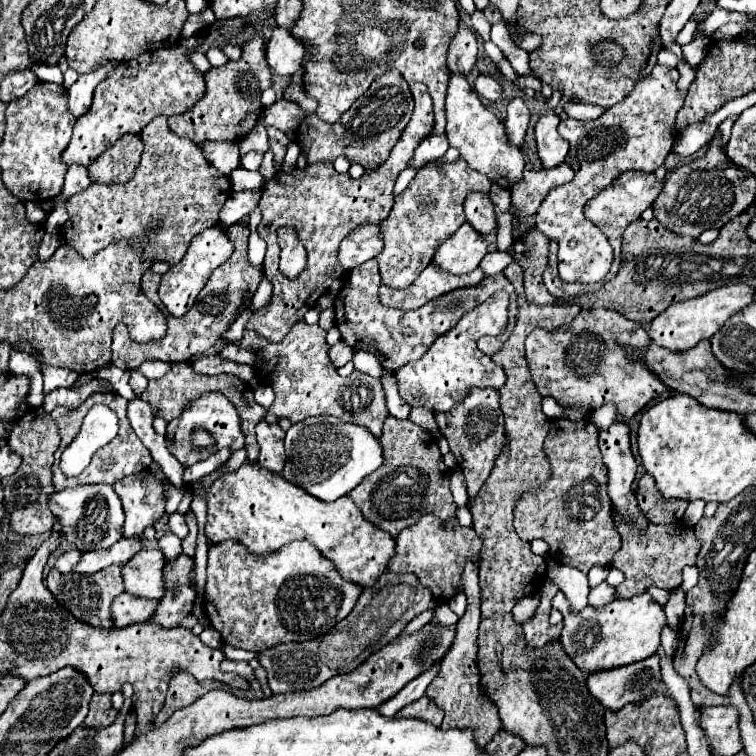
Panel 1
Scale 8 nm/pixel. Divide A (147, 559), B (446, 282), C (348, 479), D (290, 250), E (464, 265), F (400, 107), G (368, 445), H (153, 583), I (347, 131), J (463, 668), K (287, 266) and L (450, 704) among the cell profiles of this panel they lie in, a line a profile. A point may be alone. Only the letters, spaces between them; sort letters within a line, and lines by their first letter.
A H
B
C G
D K
E
F I
J L

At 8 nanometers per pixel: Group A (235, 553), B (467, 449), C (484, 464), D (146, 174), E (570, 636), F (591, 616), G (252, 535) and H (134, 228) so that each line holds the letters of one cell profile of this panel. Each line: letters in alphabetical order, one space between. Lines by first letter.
A
B C
D H
E F
G

